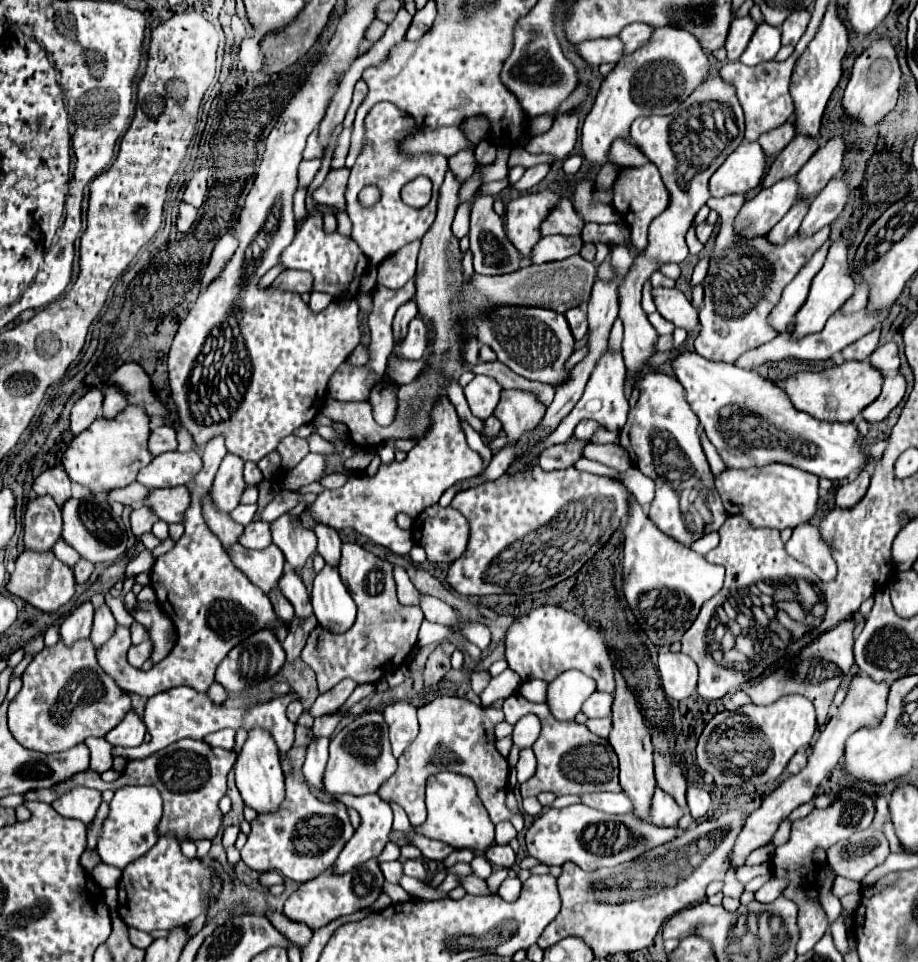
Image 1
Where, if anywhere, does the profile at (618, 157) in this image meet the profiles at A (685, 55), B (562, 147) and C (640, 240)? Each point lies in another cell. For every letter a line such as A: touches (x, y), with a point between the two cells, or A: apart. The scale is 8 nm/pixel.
A: touches (615, 141)
B: apart
C: touches (635, 166)

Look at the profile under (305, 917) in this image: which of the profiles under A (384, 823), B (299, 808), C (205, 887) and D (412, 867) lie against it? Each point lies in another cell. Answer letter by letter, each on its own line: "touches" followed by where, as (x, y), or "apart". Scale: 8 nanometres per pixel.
A: touches (353, 869)
B: touches (315, 877)
C: apart
D: apart

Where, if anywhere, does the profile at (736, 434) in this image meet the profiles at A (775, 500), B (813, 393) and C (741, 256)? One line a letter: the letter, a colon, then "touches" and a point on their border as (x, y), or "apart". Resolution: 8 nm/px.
A: touches (775, 463)
B: touches (810, 413)
C: touches (710, 360)

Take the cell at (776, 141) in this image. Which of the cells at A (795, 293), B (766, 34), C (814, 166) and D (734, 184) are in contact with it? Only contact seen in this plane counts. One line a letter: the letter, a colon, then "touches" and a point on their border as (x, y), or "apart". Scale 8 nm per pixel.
A: apart
B: apart
C: apart
D: touches (762, 148)

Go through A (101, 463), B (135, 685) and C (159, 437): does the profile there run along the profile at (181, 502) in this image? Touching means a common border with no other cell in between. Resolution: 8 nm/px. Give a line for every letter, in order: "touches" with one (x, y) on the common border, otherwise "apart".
A: apart
B: touches (189, 503)
C: apart

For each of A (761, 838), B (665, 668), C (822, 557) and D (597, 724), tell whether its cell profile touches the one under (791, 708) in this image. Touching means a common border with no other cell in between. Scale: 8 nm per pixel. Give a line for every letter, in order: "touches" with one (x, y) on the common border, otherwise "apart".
A: touches (814, 738)
B: apart
C: apart
D: apart

